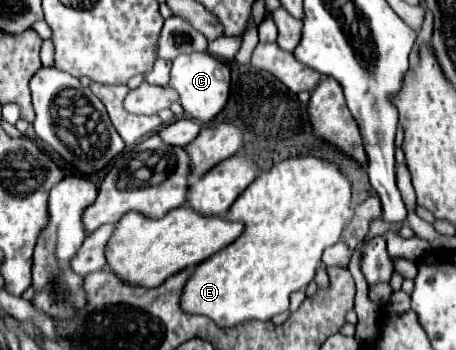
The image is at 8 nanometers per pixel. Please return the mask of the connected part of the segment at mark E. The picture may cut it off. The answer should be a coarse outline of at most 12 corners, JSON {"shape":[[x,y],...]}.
{"shape":[[335,162],[275,164],[235,200],[245,230],[183,308],[271,320],[351,216]]}

